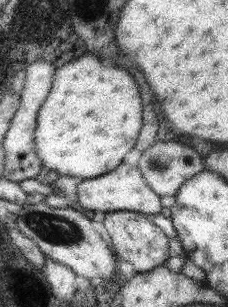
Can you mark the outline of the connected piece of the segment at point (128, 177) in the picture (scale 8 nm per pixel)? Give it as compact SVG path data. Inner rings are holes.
M122 163L110 173L92 179L84 179L76 189L73 199L84 209L90 209L93 212L135 211L152 218L158 215L163 208L160 204L161 197L150 189L142 172L129 164Z

